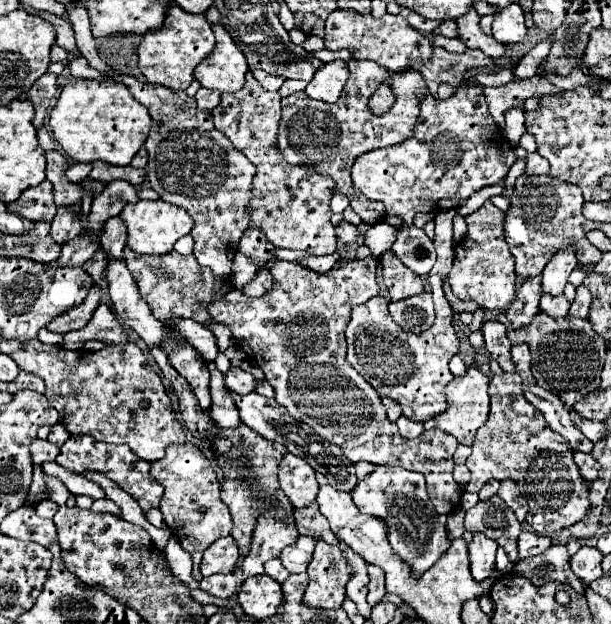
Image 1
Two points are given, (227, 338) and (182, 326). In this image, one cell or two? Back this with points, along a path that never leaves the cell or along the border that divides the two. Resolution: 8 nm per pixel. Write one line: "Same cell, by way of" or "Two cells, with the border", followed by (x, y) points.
Two cells, with the border (207, 326), (213, 332), (213, 335), (215, 335), (220, 352)

